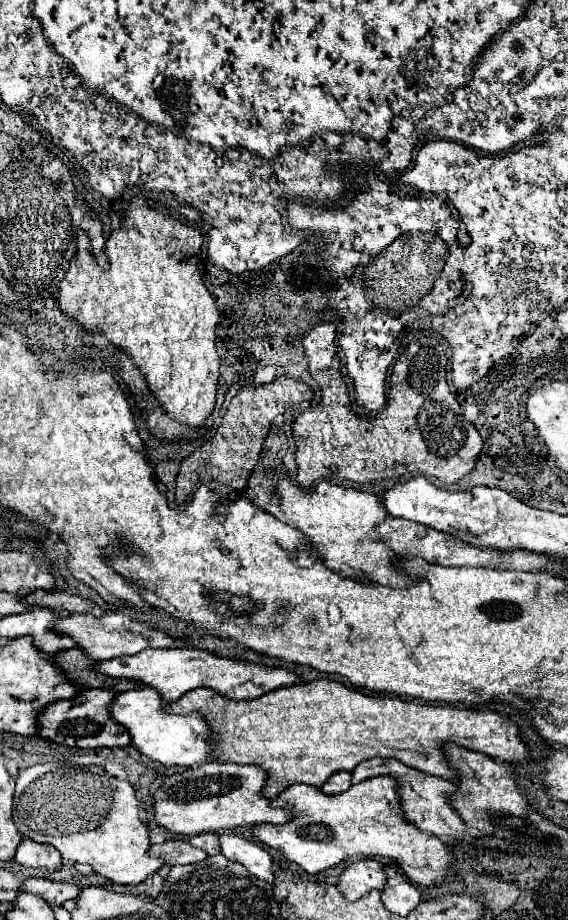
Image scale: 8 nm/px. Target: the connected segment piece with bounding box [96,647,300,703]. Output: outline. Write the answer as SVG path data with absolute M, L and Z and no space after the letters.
M144 649L136 655L122 655L116 659L108 659L96 665L96 669L110 677L124 677L140 681L152 689L156 689L164 701L178 701L184 693L198 689L198 687L210 687L218 691L224 697L230 699L254 699L268 691L290 687L300 681L300 677L284 667L266 667L260 663L252 663L246 659L230 659L220 657L210 651L202 649Z

